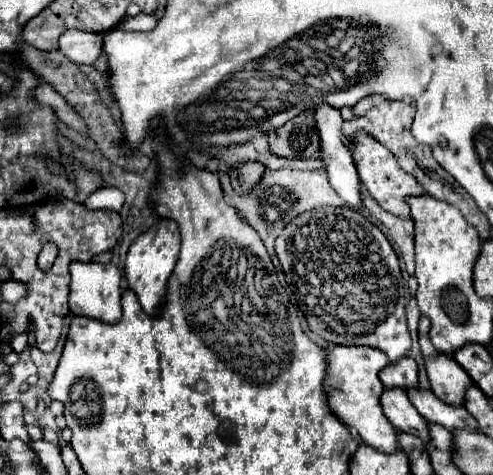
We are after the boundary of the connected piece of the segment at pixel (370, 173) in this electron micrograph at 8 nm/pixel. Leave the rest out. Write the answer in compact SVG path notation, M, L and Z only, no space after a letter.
M355 135L355 139L349 141L349 151L353 151L353 159L359 171L359 179L365 185L367 193L389 213L393 215L401 215L401 217L409 217L409 207L405 203L405 197L409 195L421 195L425 193L423 187L417 183L417 179L409 173L405 173L397 159L393 157L393 153L383 147L379 141L371 139L371 135Z

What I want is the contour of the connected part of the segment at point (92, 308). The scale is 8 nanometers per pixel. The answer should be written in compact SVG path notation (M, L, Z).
M73 261L71 267L71 293L69 309L73 315L83 315L99 319L103 323L117 323L121 319L121 273L115 265L107 263L79 263Z

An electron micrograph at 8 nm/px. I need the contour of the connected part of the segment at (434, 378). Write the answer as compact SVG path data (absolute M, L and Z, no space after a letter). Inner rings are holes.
M421 315L419 319L419 345L423 351L431 391L445 403L463 405L465 391L473 385L473 381L467 375L467 371L461 369L459 363L455 363L451 355L439 355L439 351L431 347L427 315Z

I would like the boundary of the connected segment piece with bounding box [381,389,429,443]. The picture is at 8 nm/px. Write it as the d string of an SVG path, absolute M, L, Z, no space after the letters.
M383 389L381 407L385 417L397 431L417 435L425 443L429 441L427 421L419 415L419 411L415 411L415 407L411 407L405 389Z

